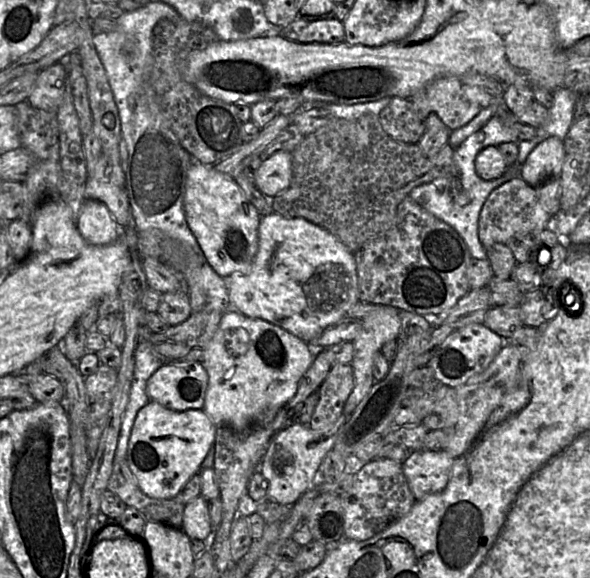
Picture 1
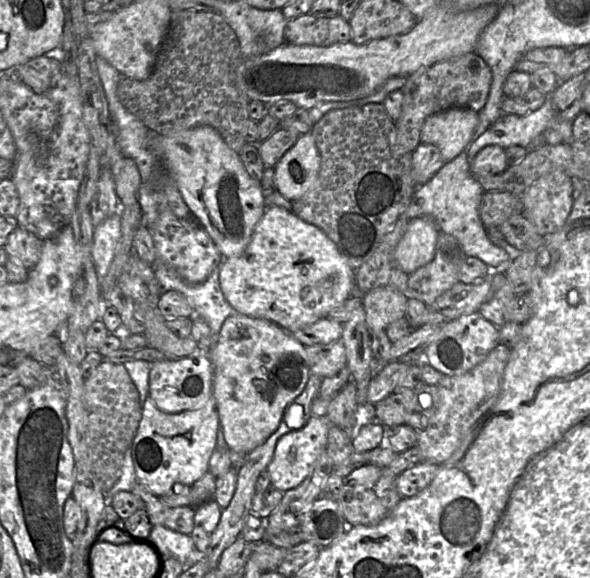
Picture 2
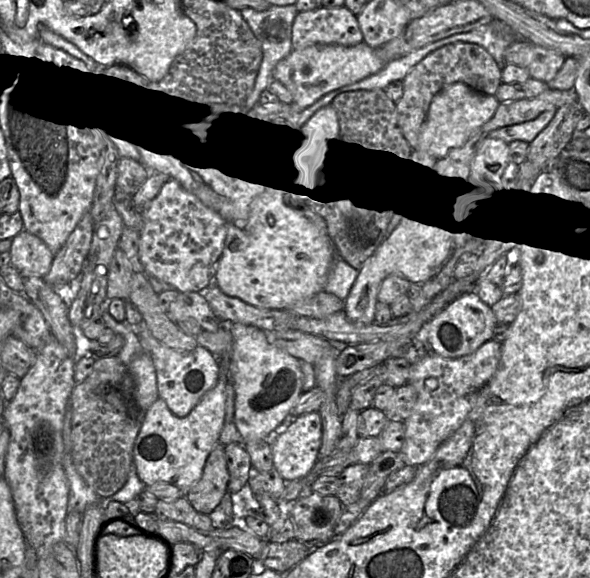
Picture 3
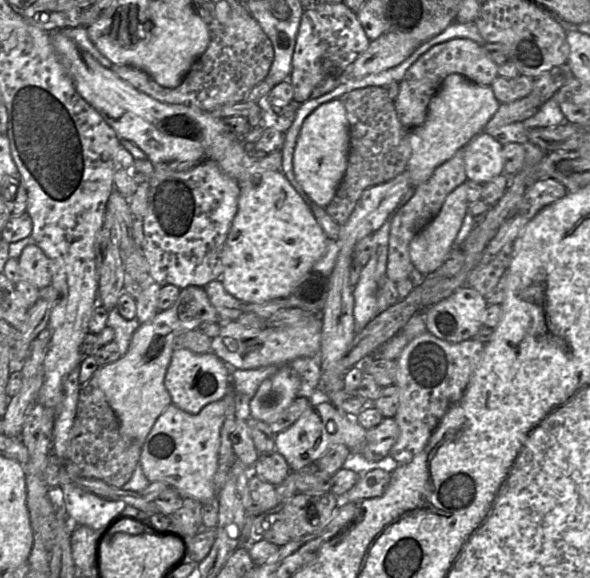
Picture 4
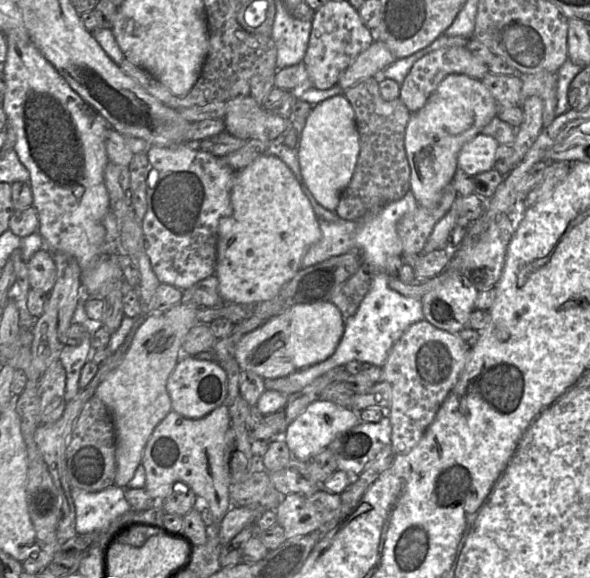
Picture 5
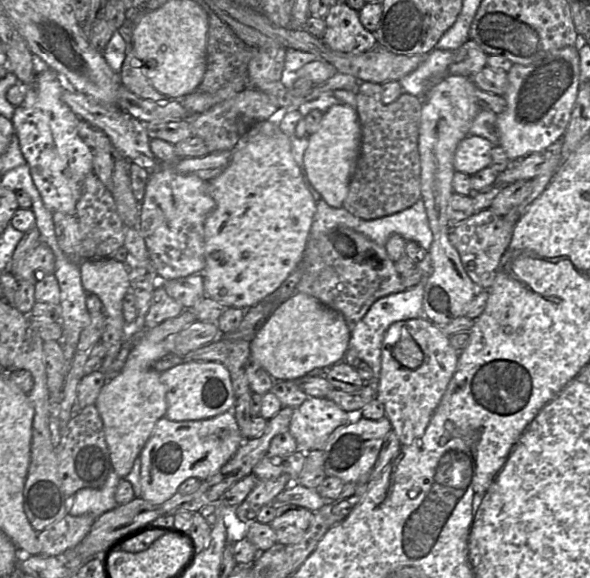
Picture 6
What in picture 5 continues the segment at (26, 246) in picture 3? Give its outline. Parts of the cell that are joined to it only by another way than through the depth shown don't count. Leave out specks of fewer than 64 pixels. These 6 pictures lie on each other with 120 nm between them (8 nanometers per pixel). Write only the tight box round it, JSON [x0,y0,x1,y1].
[27,249,56,294]

